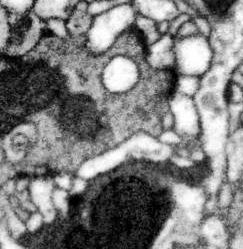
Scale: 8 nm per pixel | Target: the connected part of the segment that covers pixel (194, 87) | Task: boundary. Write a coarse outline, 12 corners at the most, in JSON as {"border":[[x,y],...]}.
{"border":[[176,77],[174,89],[192,97],[200,87],[198,77]]}

